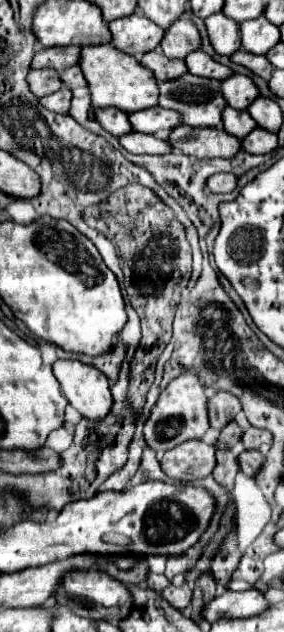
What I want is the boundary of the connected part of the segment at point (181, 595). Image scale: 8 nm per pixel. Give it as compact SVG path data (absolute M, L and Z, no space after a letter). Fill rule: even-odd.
M183 584L183 586L167 586L161 596L171 602L175 608L179 610L185 610L189 606L189 600L191 600L191 586L189 584Z

